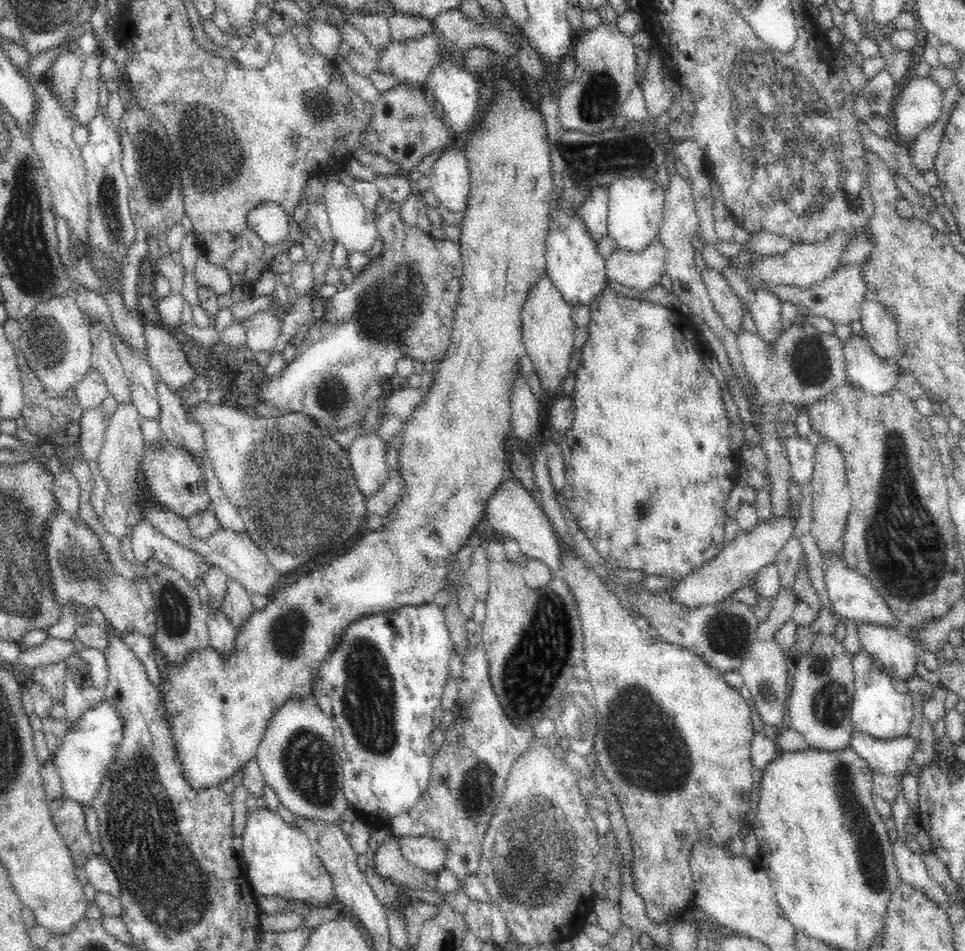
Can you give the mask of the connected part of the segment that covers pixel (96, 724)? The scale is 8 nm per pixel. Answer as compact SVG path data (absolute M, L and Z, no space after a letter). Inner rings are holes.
M107 700L89 708L80 720L67 724L61 746L51 754L61 780L61 798L74 800L84 809L93 806L115 750L120 746L121 737L122 721Z

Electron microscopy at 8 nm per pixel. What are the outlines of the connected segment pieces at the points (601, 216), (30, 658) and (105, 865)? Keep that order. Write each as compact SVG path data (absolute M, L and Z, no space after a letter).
M609 185L592 188L580 206L581 215L588 232L594 240L600 240L608 233Z
M48 637L42 644L22 650L19 658L20 667L27 670L44 664L57 664L72 656L79 648L74 639Z
M103 853L92 854L82 868L85 871L88 883L92 884L97 892L118 898L122 896L122 884L118 881L116 872Z

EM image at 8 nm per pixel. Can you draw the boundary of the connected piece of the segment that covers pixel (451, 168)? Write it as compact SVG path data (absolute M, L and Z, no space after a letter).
M452 147L435 160L429 174L430 190L449 213L466 210L472 188L470 171L464 152Z

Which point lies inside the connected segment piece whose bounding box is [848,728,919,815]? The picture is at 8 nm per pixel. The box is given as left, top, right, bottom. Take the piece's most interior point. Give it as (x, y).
(891, 756)

